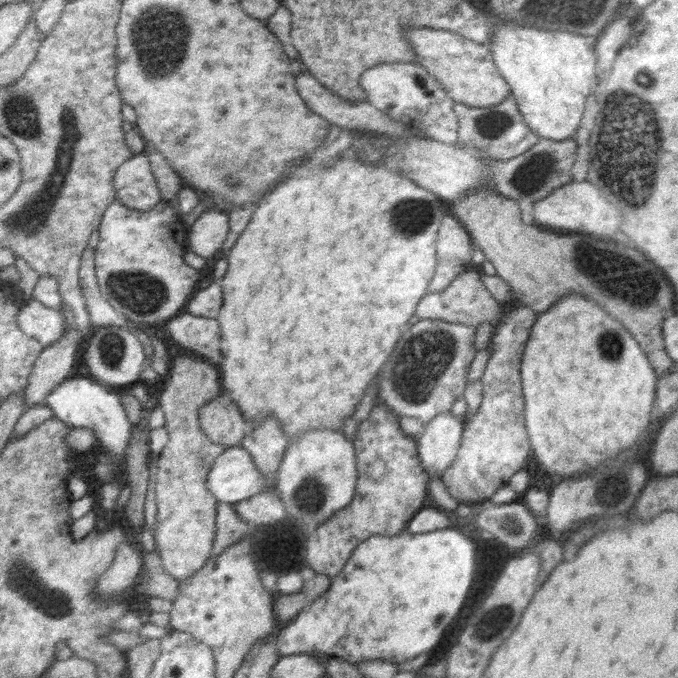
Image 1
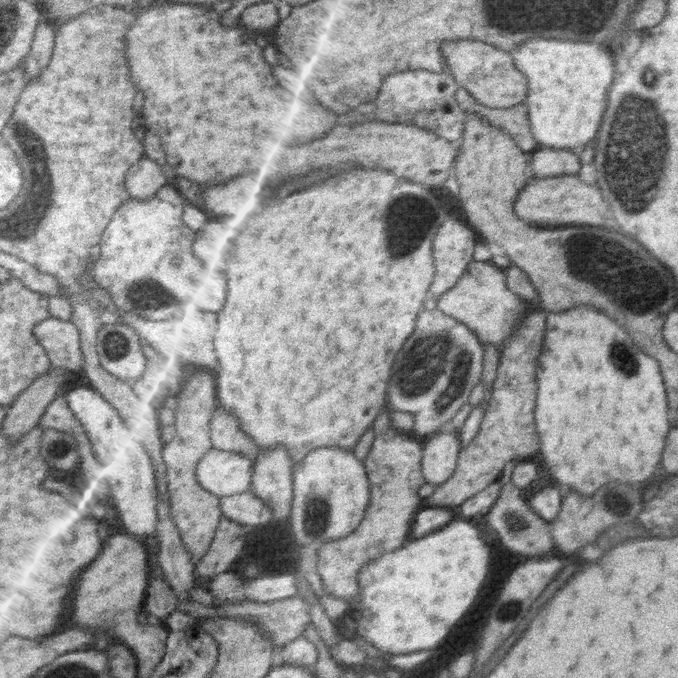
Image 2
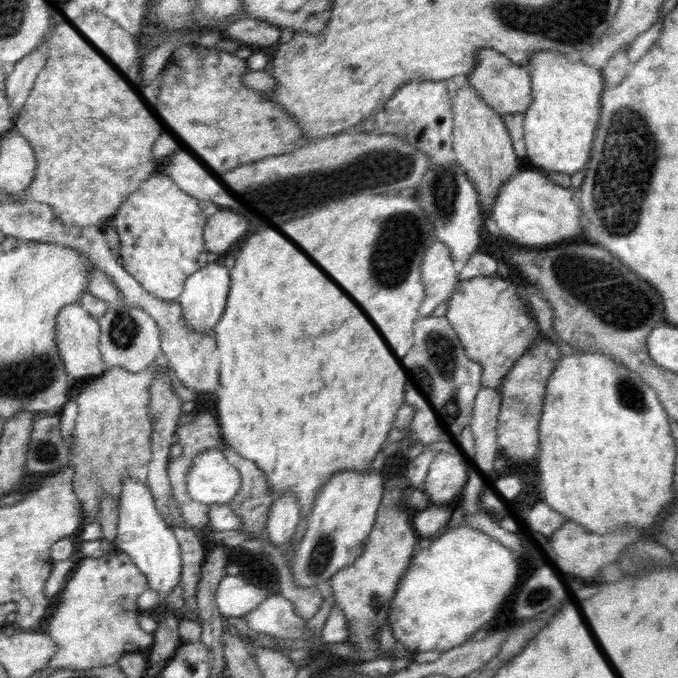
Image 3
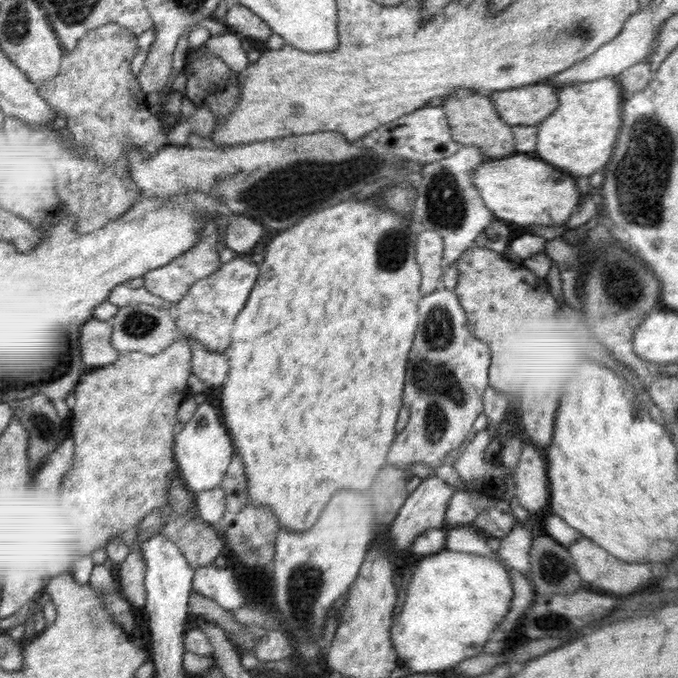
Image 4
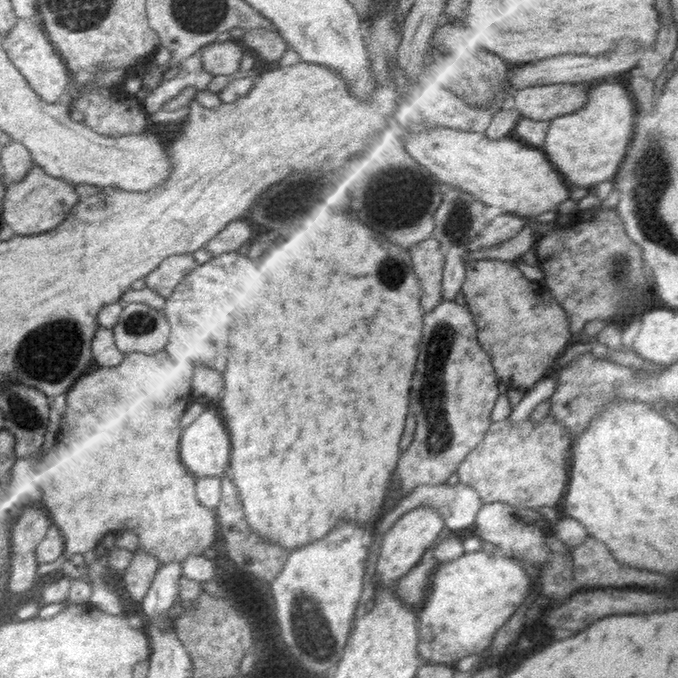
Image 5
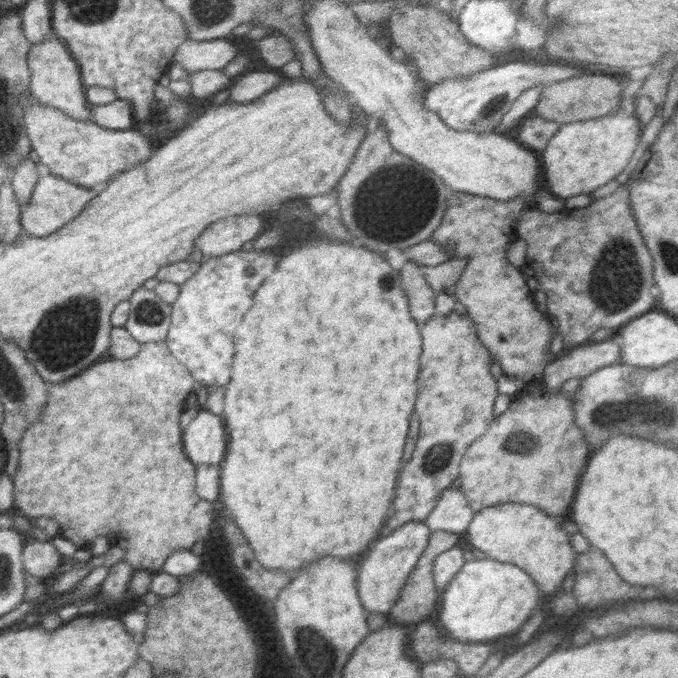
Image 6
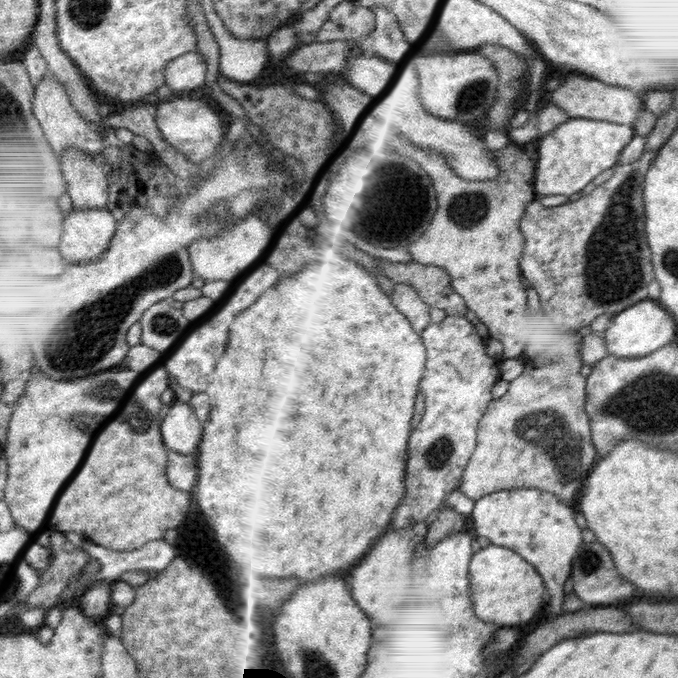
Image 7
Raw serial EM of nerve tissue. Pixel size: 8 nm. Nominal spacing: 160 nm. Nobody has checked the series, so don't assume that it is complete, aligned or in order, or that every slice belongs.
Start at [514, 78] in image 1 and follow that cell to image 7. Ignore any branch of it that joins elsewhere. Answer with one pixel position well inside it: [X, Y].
[567, 160]

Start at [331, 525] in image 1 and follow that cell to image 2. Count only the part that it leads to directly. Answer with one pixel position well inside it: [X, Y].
[393, 469]

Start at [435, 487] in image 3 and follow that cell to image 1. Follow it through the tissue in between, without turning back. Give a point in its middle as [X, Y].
[438, 446]

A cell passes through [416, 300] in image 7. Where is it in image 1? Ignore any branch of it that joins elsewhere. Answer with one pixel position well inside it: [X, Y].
[455, 246]

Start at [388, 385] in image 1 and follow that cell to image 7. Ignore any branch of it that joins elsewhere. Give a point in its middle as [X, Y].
[458, 382]

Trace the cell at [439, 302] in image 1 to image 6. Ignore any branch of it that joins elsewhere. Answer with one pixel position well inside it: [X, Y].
[509, 325]

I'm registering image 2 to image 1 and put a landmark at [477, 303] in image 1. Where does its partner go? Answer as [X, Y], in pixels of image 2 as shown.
[480, 298]

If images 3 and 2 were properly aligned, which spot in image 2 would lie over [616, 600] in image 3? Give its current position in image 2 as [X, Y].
[622, 592]

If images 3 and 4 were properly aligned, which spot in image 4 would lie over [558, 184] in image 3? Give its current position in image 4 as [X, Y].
[569, 175]

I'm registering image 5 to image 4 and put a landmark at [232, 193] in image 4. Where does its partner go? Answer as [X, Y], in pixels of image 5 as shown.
[222, 197]

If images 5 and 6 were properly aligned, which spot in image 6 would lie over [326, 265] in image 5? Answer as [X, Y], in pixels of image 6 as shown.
[323, 268]

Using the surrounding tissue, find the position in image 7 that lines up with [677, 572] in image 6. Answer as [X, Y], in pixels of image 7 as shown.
[672, 558]

